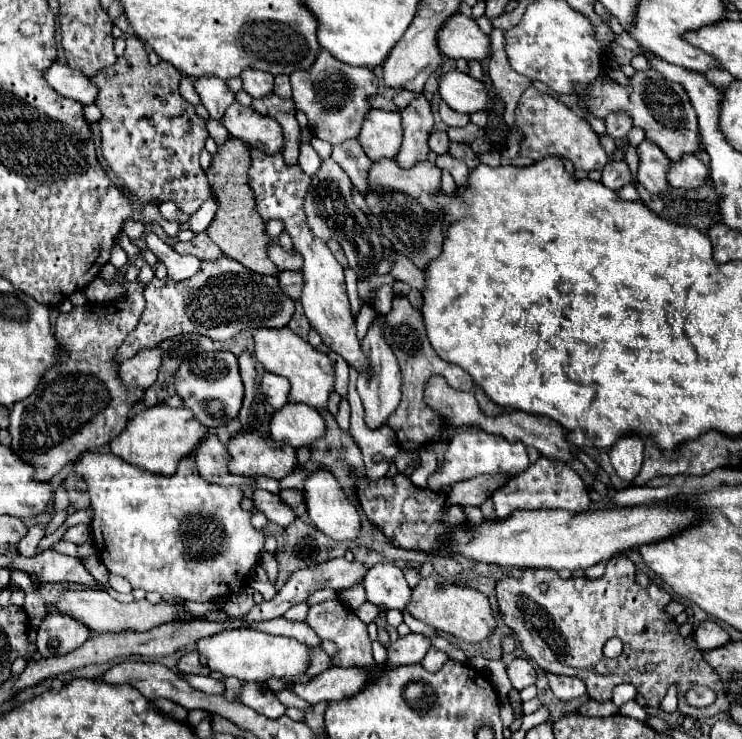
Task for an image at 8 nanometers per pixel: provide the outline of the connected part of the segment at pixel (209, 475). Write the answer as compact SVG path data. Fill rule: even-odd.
M211 433L191 455L199 467L199 473L203 475L203 479L217 483L217 485L247 485L251 489L255 489L255 479L253 477L237 477L233 473L229 473L227 463L229 463L229 453L227 447L217 439L215 433Z

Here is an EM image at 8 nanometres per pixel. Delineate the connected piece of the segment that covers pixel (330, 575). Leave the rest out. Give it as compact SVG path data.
M331 559L315 567L299 569L295 571L287 583L279 589L279 599L283 603L301 603L307 599L307 595L319 591L319 589L347 589L363 579L367 573L367 567L359 561L347 561L347 559Z

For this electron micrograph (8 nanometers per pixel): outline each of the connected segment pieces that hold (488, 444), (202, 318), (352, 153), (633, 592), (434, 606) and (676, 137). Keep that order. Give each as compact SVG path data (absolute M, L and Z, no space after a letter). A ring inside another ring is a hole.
M463 431L455 435L447 447L447 457L441 473L433 473L429 477L431 489L441 489L455 481L473 479L477 475L519 475L530 466L526 446L521 441L509 442L503 437L489 435L485 431Z
M229 257L203 261L203 271L195 279L173 281L155 277L145 287L145 301L147 307L139 325L117 351L119 363L131 357L133 351L139 351L139 347L157 347L161 341L179 333L201 333L215 341L227 341L243 329L287 327L295 313L295 299L281 291L277 277L253 273Z
M349 139L347 143L335 145L333 155L331 155L351 177L355 189L361 195L367 195L369 183L367 183L367 173L371 169L371 159L365 155L363 147L359 145L357 139Z
M615 555L611 561L607 561L605 575L599 579L561 579L553 569L525 569L519 573L519 577L513 575L497 581L497 599L503 621L519 635L527 657L547 673L581 679L587 685L589 697L595 701L611 701L613 689L621 683L635 685L647 707L659 707L661 699L665 697L665 685L677 685L679 695L685 695L685 691L695 683L723 687L719 675L711 671L709 663L703 659L703 651L695 647L693 635L681 637L679 625L665 611L671 595L657 583L649 583L647 587L635 583L635 565L625 555ZM539 583L547 583L549 589L541 593ZM611 637L619 637L623 641L623 653L617 659L607 659L601 651L605 641Z
M427 577L427 579L421 579L419 585L413 589L413 597L407 605L407 611L423 621L425 625L437 629L437 631L443 631L443 633L449 633L449 635L455 635L467 643L481 643L483 639L487 639L495 627L497 627L497 621L495 621L495 615L491 611L491 605L489 605L489 599L477 591L477 589L471 589L471 587L459 587L459 585L453 585L441 577Z
M637 71L631 77L629 87L611 81L607 75L601 75L593 87L587 87L587 95L583 97L587 105L597 107L597 111L591 111L595 117L605 119L609 113L629 113L633 117L633 125L645 129L647 139L655 141L671 161L681 161L683 155L695 155L701 151L701 135L687 93L677 83L663 79L663 75L657 71Z

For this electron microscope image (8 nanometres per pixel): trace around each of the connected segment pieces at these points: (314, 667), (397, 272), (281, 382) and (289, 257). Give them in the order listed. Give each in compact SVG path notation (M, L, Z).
M321 647L313 649L313 651L311 651L311 667L307 669L307 675L315 677L315 675L323 673L323 671L325 671L325 669L329 669L329 667L333 667L331 657L329 657Z
M395 255L395 267L391 269L391 275L397 279L397 281L403 281L403 283L409 283L411 287L415 287L417 291L421 291L423 293L423 289L425 289L425 275L417 269L417 267L413 267L407 259L403 259L403 255Z
M265 373L261 377L261 391L275 409L281 409L289 403L289 389L291 389L289 381L279 377L279 375Z
M273 243L273 245L269 247L269 259L271 259L281 271L285 271L285 269L295 271L295 269L299 269L299 267L303 265L303 257L301 257L299 251L295 251L295 249L285 251L285 249L283 249L281 245L277 245L277 243Z

